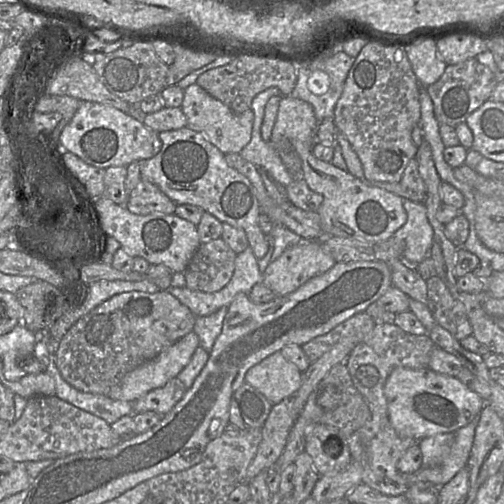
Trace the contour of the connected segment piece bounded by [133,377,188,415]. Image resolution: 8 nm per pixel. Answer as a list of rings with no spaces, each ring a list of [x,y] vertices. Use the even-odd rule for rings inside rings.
[[[175,377],[164,386],[153,389],[134,401],[133,412],[155,411],[165,415],[181,400],[187,389],[188,387],[178,377]]]

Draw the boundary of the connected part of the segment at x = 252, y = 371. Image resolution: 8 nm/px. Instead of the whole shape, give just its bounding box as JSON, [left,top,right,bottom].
[245,352,302,405]

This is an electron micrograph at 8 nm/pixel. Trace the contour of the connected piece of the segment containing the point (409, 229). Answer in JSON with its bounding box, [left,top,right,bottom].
[393,199,434,265]

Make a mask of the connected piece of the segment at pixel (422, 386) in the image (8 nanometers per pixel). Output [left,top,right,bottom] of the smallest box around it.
[384,367,484,442]

